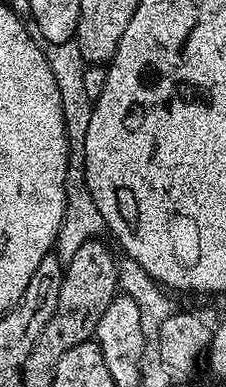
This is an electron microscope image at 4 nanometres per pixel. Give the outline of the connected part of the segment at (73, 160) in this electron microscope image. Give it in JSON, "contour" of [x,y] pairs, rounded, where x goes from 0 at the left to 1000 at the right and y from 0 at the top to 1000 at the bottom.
{"contour":[[[146,44],[111,49],[111,75],[137,90],[142,109],[212,150],[212,171],[230,171],[230,202],[248,202],[248,222],[265,233],[265,274],[283,284],[283,336],[292,362],[310,370],[310,416],[292,442],[292,530],[283,532],[283,563],[257,597],[248,659],[261,672],[288,677],[372,636],[372,625],[429,620],[473,597],[460,574],[460,553],[425,543],[425,512],[407,512],[398,486],[381,475],[381,411],[372,408],[372,357],[389,357],[389,315],[407,315],[412,266],[372,233],[372,181],[385,163],[354,140],[354,119],[323,101],[283,111],[221,109],[177,80]]]}

